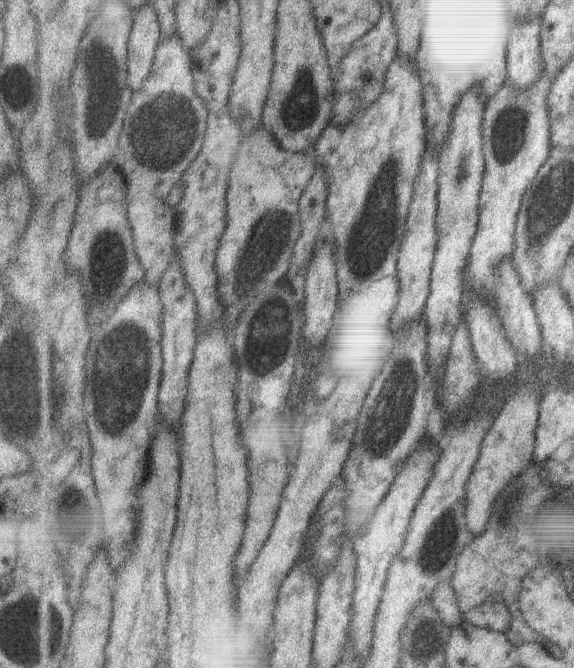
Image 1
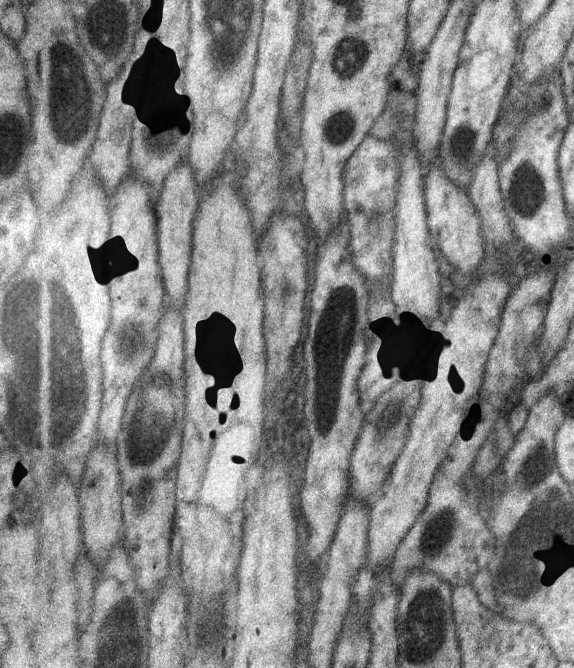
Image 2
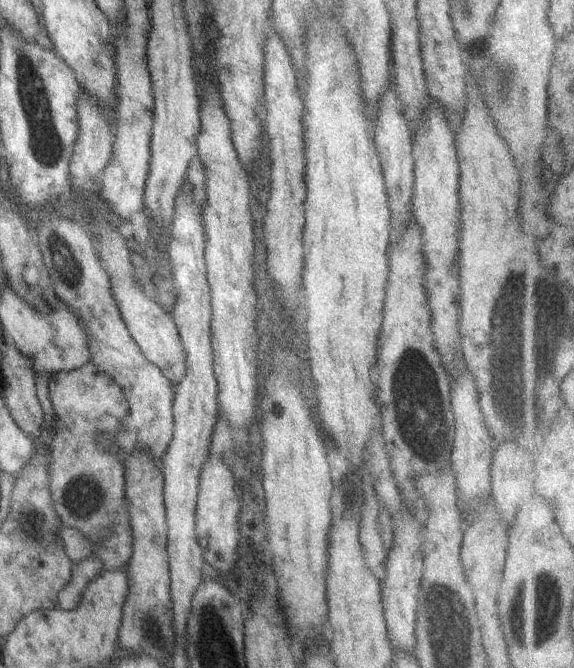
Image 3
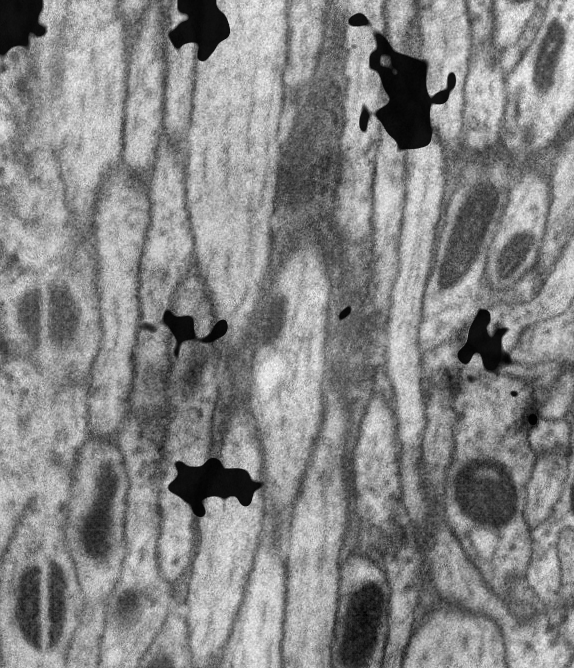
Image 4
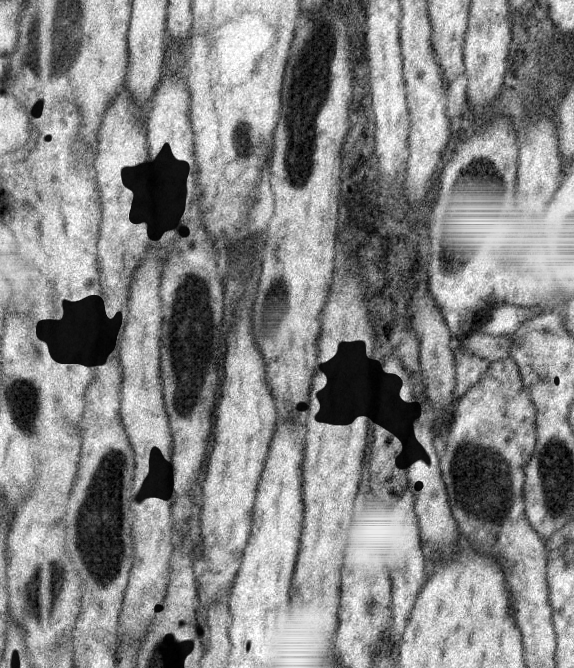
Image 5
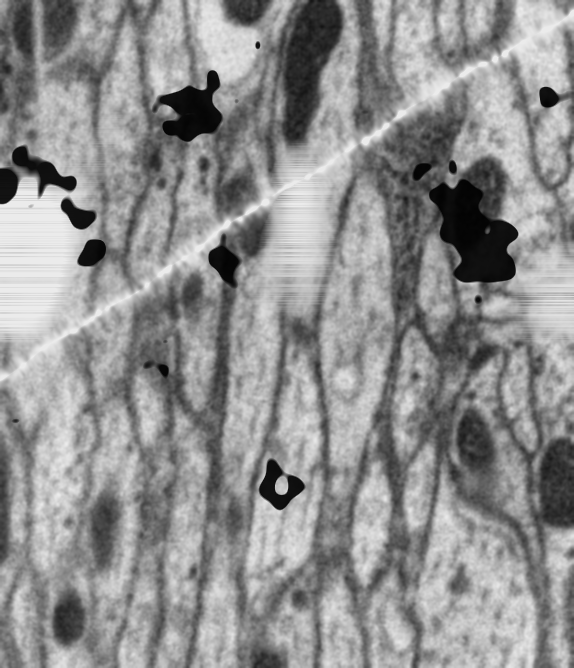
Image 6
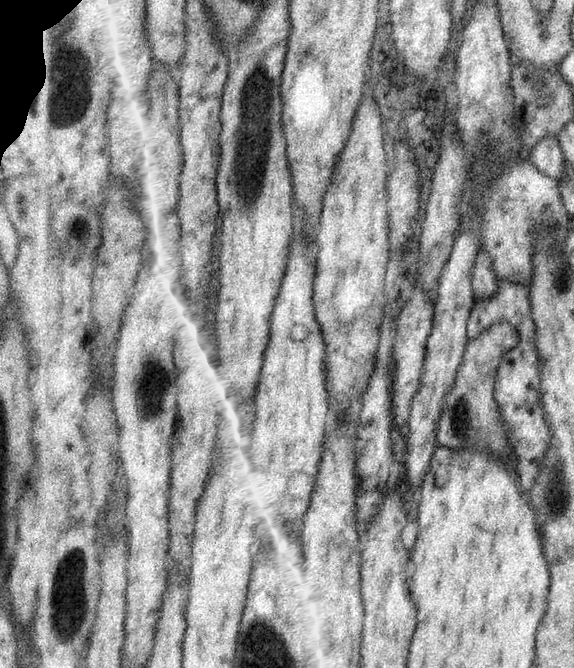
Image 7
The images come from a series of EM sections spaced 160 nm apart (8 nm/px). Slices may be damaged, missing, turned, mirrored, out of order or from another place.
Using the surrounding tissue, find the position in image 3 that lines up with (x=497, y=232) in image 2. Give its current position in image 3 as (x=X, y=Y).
(x=76, y=232)

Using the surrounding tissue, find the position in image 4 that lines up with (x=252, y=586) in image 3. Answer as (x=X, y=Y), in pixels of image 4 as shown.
(x=321, y=586)

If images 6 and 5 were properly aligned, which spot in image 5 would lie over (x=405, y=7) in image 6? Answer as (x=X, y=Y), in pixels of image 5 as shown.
(x=410, y=4)

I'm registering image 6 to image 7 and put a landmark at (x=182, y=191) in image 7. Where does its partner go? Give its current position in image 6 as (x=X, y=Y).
(x=179, y=199)

